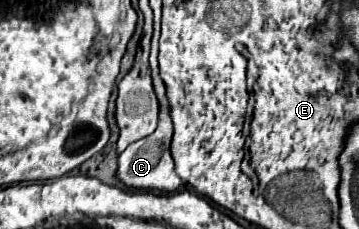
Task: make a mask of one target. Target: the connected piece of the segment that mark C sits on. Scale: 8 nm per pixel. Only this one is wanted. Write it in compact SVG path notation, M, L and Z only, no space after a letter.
M160 103L158 127L152 135L132 143L118 155L118 171L116 177L130 189L156 189L156 191L176 191L182 185L182 179L174 171L174 159L170 155L172 141L172 119L168 115L168 103Z

